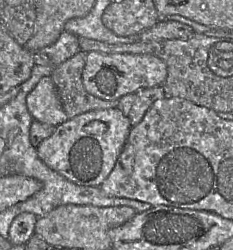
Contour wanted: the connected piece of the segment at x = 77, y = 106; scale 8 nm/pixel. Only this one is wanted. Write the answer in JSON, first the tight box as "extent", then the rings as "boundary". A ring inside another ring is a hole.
{"extent":[50,51,118,119],"boundary":[[[79,51],[55,67],[50,75],[68,119],[89,111],[118,106],[118,100],[104,100],[86,91],[82,80],[86,55],[86,52]]]}

